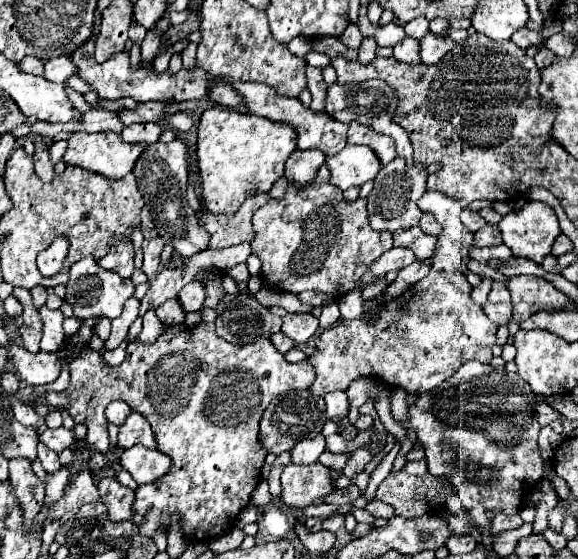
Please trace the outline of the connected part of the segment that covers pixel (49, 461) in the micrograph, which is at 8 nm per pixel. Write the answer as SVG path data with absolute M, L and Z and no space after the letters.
M39 441L39 445L37 445L37 457L39 457L39 461L43 463L43 469L45 469L45 471L53 473L53 471L61 469L61 463L57 461L57 459L59 459L57 453L55 453L55 451L49 451L49 447L45 447L45 443L41 443L41 441Z

